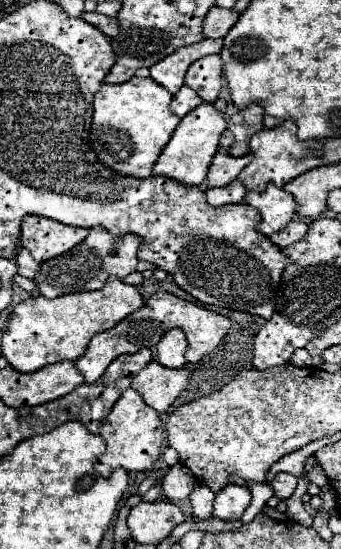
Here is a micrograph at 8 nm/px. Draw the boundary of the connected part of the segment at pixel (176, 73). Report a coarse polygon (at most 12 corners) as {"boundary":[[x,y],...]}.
{"boundary":[[202,39],[150,67],[150,77],[172,95],[188,67],[220,53],[222,39]]}

